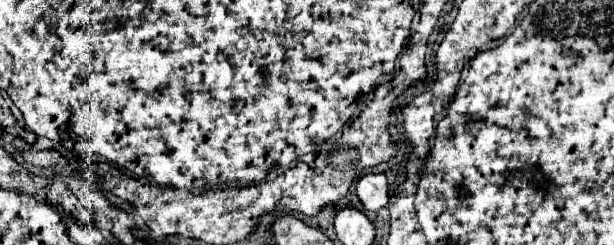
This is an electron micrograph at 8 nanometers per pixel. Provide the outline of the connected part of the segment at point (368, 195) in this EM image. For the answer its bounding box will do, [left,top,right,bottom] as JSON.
[356,173,388,211]

